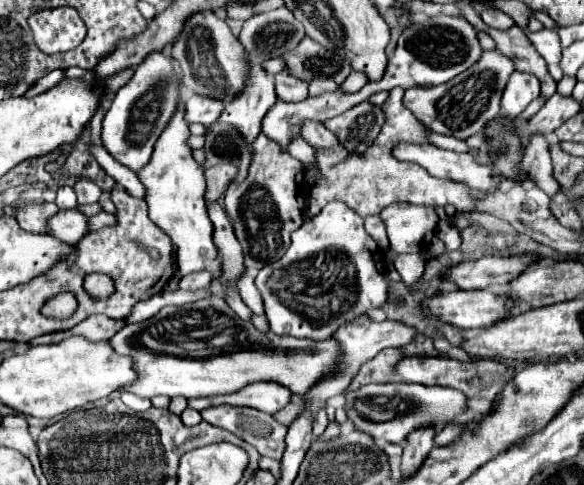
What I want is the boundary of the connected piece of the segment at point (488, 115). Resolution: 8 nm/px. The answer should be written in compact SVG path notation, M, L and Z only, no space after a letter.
M485 51L481 61L469 71L457 75L455 79L435 85L435 87L413 87L405 91L403 103L407 109L431 131L441 135L451 135L455 139L467 139L479 133L485 127L485 121L491 121L499 115L499 101L505 89L509 75L515 71L513 61L497 51Z

